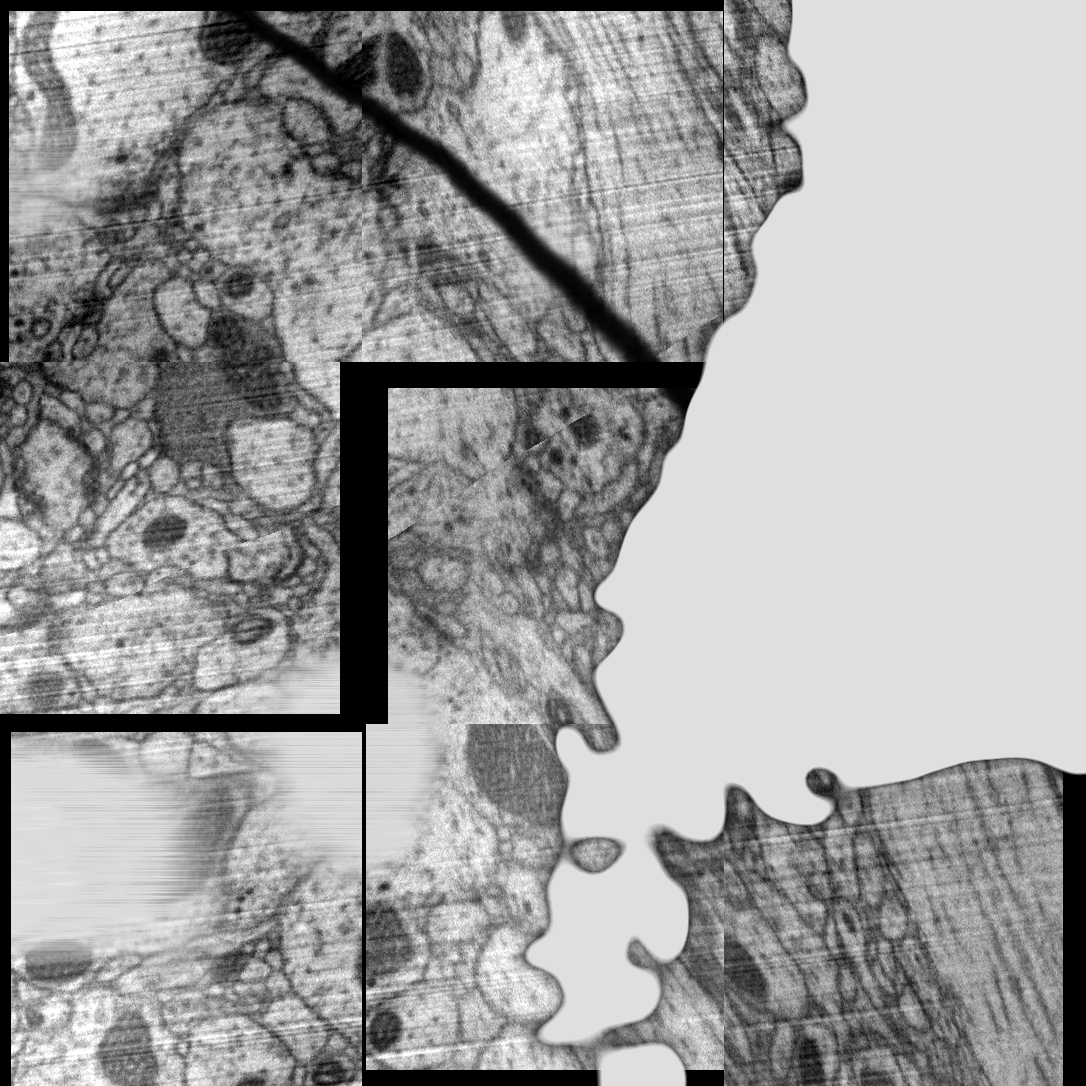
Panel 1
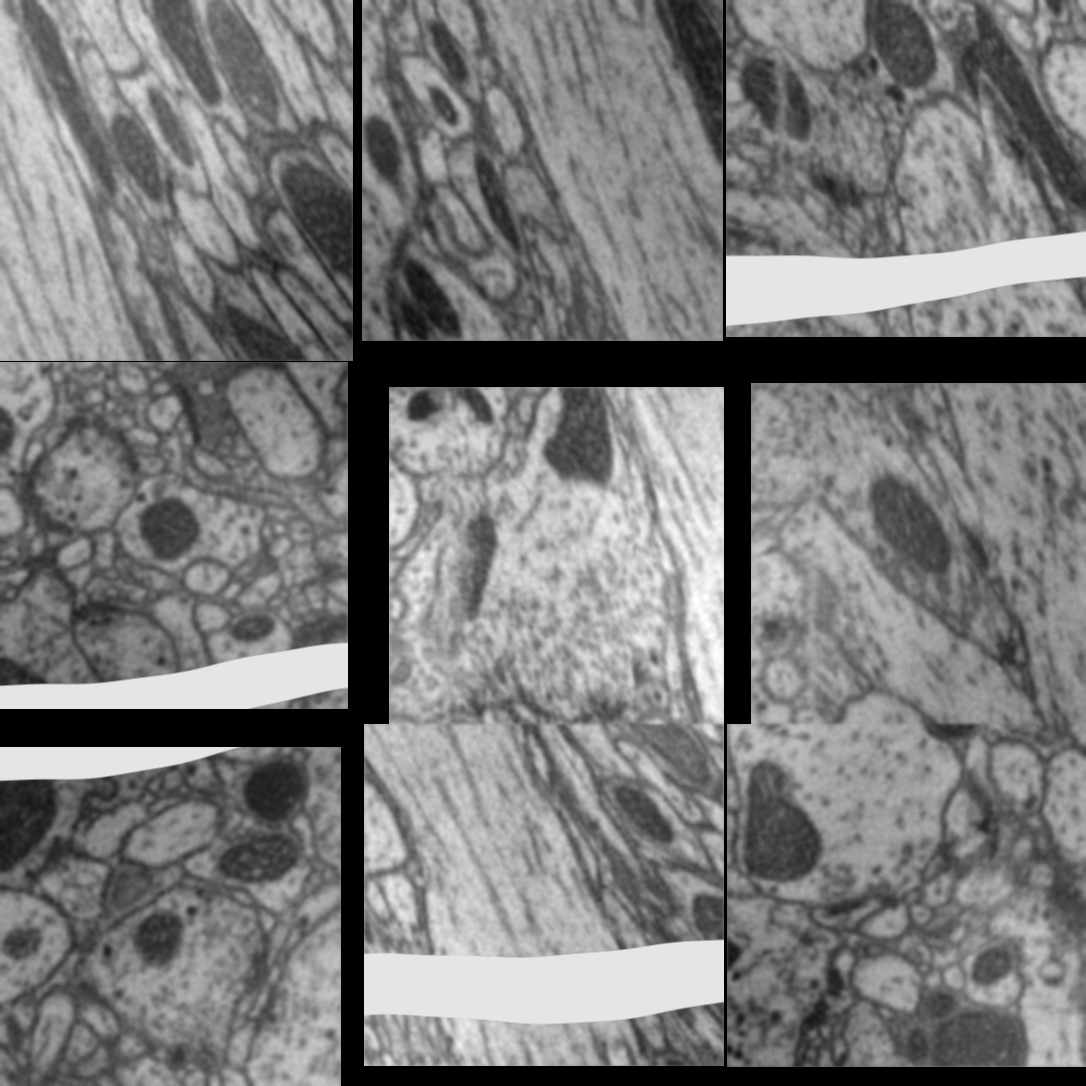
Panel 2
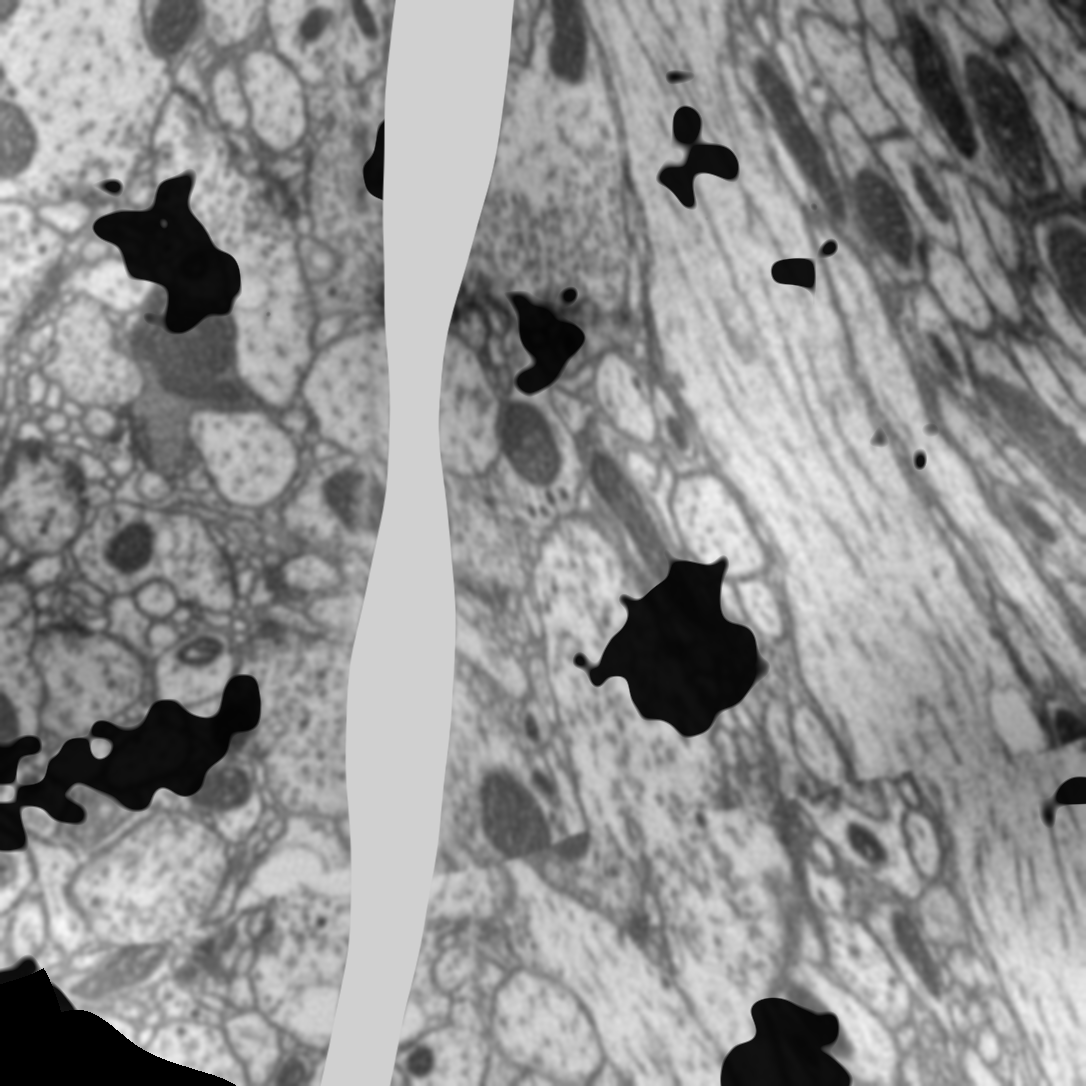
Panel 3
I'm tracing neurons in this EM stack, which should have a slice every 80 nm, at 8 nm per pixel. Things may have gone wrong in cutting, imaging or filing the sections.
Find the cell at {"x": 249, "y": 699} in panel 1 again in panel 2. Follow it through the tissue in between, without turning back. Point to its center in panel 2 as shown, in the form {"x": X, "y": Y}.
{"x": 190, "y": 826}

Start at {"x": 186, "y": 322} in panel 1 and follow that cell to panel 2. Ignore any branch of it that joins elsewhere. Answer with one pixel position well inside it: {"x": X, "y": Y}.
{"x": 893, "y": 982}

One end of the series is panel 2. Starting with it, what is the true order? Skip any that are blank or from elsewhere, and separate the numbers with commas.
2, 3, 1

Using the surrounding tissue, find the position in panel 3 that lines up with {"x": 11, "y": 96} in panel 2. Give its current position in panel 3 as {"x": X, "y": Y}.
{"x": 746, "y": 156}

